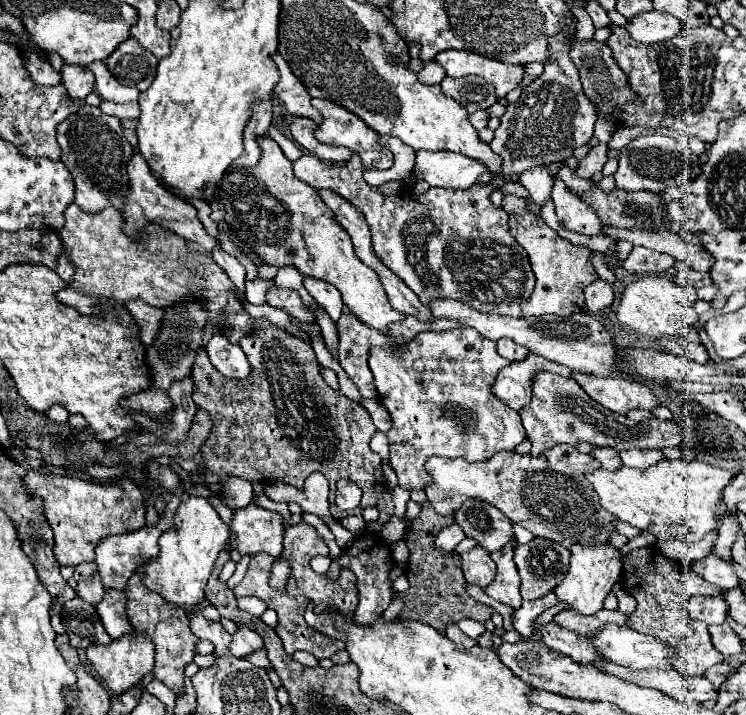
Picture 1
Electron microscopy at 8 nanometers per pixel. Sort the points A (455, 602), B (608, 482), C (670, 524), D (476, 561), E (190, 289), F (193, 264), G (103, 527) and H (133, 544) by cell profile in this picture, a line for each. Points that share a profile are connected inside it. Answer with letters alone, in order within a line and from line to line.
A
B C
D
E F
G
H

